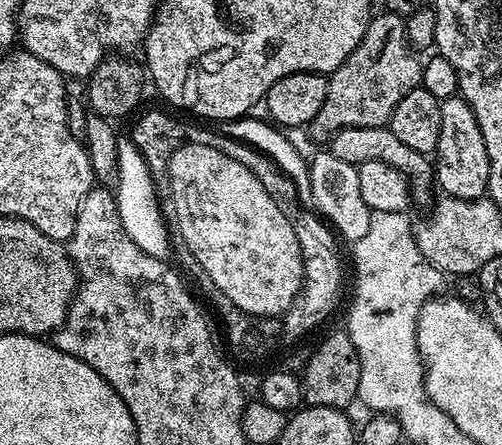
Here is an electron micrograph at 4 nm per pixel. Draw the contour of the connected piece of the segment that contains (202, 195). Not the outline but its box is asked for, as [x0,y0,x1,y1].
[166,143,302,317]

